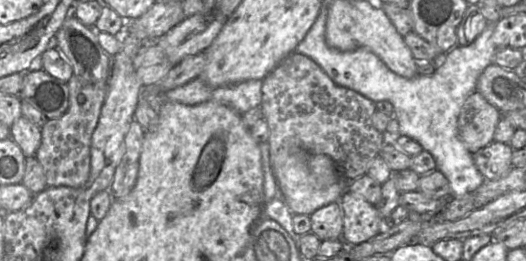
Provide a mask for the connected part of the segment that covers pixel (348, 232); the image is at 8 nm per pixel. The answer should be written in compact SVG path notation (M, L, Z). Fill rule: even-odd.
M346 190L339 199L342 209L343 231L341 239L346 245L369 240L383 228L383 218L375 205Z

